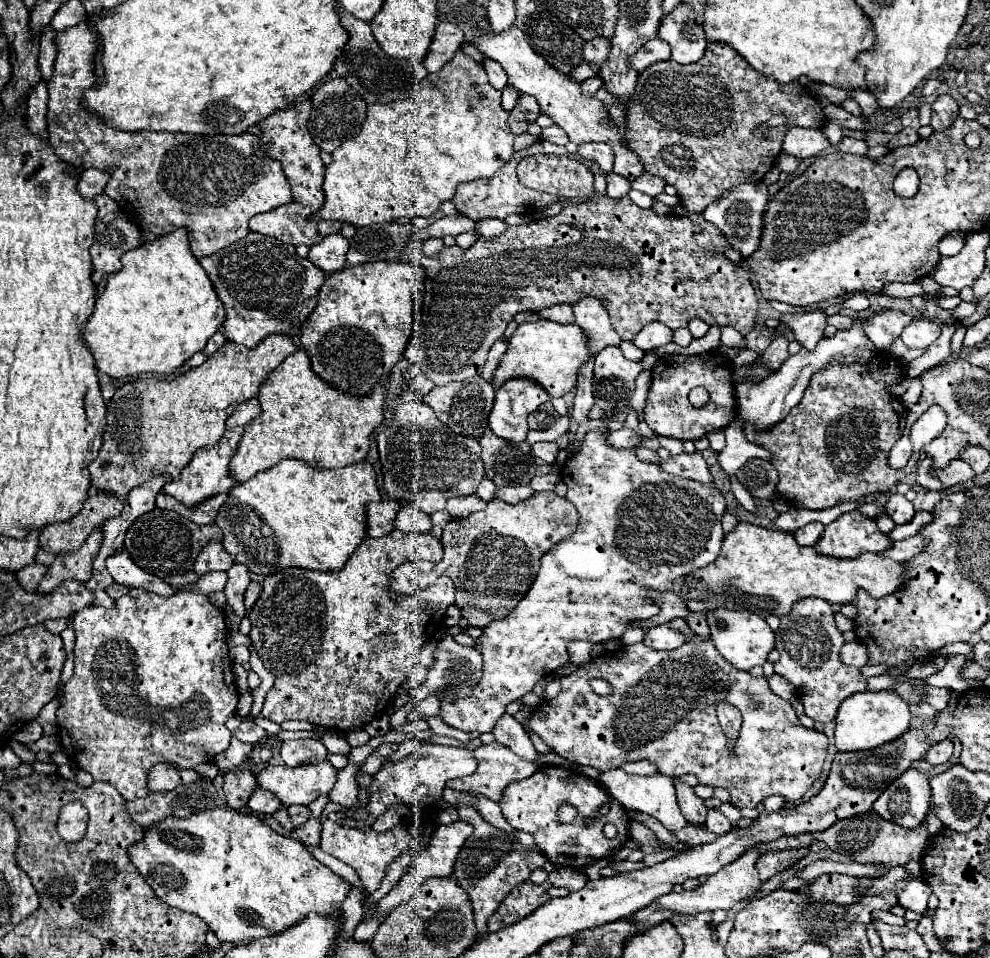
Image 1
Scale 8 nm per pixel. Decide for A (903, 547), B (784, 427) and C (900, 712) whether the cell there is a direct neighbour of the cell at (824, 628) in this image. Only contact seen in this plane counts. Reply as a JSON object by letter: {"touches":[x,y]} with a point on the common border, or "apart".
{"A":"apart","B":"apart","C":{"touches":[846,698]}}

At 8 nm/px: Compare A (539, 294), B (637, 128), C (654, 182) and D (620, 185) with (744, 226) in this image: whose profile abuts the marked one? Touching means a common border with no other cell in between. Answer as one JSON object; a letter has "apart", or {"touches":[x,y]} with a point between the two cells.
{"A":{"touches":[712,223]},"B":{"touches":[730,188]},"C":"apart","D":"apart"}

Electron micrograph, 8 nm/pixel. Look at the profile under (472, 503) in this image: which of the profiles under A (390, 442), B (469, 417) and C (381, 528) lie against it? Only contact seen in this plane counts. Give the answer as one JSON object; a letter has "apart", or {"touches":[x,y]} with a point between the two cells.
{"A":{"touches":[458,496]},"B":"apart","C":"apart"}

